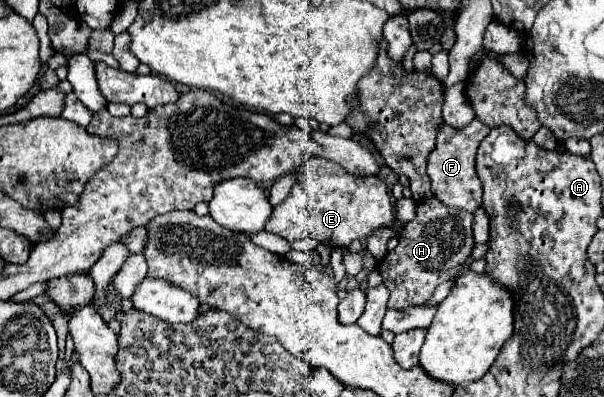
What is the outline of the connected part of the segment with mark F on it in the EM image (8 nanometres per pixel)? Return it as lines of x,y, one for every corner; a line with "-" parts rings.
478,119
464,129
452,129
444,123
438,127
436,147
428,157
428,177
438,201
468,213
474,213
474,209
482,205
482,181
476,175
476,149
488,133
490,127

